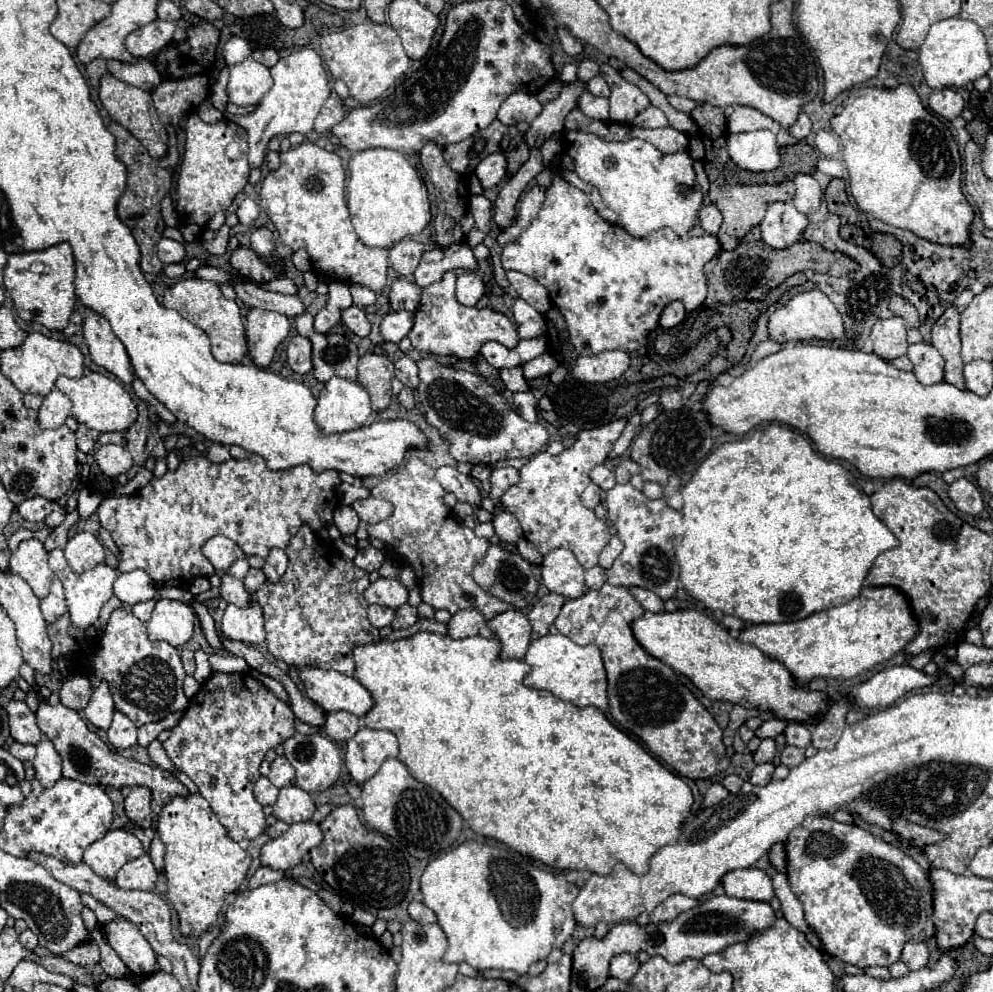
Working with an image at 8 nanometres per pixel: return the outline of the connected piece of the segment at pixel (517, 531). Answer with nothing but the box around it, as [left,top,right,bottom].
[493,510,521,546]

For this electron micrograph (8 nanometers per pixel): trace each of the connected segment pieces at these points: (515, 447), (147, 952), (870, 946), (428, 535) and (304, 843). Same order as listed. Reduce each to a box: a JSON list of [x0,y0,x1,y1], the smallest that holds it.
[[417,358,547,464],[105,918,157,976],[785,816,935,968],[367,458,511,620],[261,820,323,870]]

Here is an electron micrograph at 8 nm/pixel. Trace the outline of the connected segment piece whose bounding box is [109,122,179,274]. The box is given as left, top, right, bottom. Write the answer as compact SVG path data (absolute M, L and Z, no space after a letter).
M115 122L109 126L109 130L117 138L117 148L115 148L117 158L129 168L129 188L127 188L127 192L119 200L117 214L133 230L133 236L137 238L137 242L141 246L141 270L159 274L163 270L163 264L157 258L157 230L159 230L159 238L161 238L163 230L165 230L165 224L161 220L161 200L171 190L173 170L175 170L175 166L179 162L175 136L171 136L169 154L167 156L151 158L149 152L145 150L145 146L141 146L139 140L129 130L125 130L123 126L119 126Z

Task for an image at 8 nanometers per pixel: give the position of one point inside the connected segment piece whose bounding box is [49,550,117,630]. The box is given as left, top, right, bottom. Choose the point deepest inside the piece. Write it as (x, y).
(86, 593)

